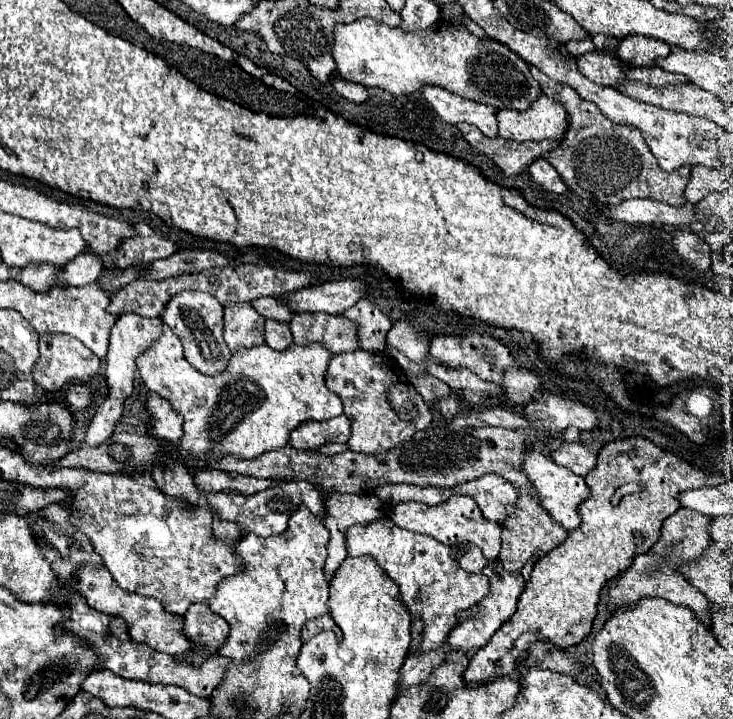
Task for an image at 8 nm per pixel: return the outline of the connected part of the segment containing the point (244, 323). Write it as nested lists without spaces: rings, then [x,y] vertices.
[[[250,304],[224,306],[224,340],[230,350],[264,344],[264,318]]]

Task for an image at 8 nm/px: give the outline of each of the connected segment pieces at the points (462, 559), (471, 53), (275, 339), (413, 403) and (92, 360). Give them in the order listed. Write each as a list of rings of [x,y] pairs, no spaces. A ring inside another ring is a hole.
[[[466,544],[460,552],[458,552],[458,564],[466,570],[466,572],[482,572],[486,568],[486,564],[490,564],[482,550],[476,548],[474,544]]]
[[[360,18],[334,28],[334,60],[338,74],[366,88],[382,88],[392,96],[422,92],[424,86],[440,86],[466,100],[494,108],[524,110],[540,96],[540,86],[532,78],[528,64],[508,46],[496,40],[478,40],[466,28],[454,28],[444,20],[432,24],[430,32],[404,32],[374,18]]]
[[[266,320],[266,344],[274,350],[286,350],[292,344],[292,334],[288,324]]]
[[[348,352],[330,360],[326,386],[336,392],[344,404],[344,414],[350,418],[352,436],[348,446],[354,452],[386,452],[388,448],[404,442],[418,430],[424,430],[432,422],[432,410],[422,400],[420,392],[412,388],[404,370],[386,352]],[[394,408],[402,408],[402,420]]]
[[[42,334],[40,336],[40,360],[34,368],[34,380],[48,392],[56,392],[60,390],[66,382],[78,378],[78,380],[90,380],[98,368],[100,368],[102,360],[88,350],[80,340],[76,340],[74,336],[68,334]]]

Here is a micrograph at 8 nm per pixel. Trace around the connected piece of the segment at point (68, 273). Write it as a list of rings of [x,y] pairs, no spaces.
[[[82,252],[80,256],[68,262],[68,266],[60,276],[64,276],[64,280],[70,280],[70,286],[84,286],[96,282],[102,268],[104,268],[102,260],[96,254]]]

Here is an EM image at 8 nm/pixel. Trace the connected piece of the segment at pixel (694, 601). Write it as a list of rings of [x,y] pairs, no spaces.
[[[680,508],[676,514],[668,516],[664,520],[664,524],[662,524],[662,536],[652,546],[652,550],[648,550],[646,554],[636,556],[632,566],[618,576],[618,586],[610,588],[610,592],[608,592],[608,598],[610,598],[608,610],[614,612],[620,606],[632,606],[642,598],[658,596],[658,598],[666,598],[666,600],[670,600],[670,602],[674,602],[678,606],[692,608],[694,614],[704,622],[704,626],[710,626],[710,600],[702,592],[698,592],[678,572],[680,562],[700,558],[704,548],[710,544],[708,524],[710,524],[710,518],[696,512],[696,510],[692,510],[692,508]]]

